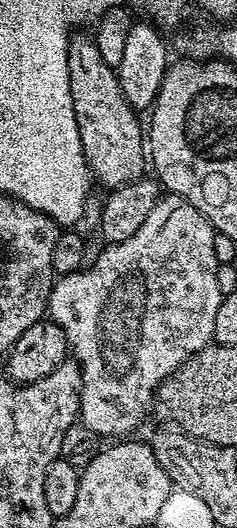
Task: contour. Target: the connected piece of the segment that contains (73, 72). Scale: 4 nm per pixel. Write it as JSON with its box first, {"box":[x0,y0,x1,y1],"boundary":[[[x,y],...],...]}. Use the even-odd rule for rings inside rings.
{"box":[68,31,146,190],"boundary":[[[76,31],[68,39],[68,70],[70,95],[74,103],[74,119],[82,139],[82,151],[88,173],[109,190],[134,183],[146,173],[146,133],[136,122],[137,110],[126,103],[118,75],[113,66],[102,60],[95,40],[84,31]]]}

